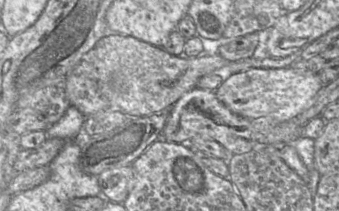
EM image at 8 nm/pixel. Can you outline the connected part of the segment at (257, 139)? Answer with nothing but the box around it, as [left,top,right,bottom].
[159,87,303,154]

